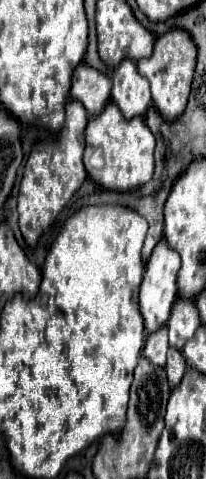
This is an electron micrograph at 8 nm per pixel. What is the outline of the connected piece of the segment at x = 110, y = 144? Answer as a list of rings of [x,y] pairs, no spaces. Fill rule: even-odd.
[[[111,101],[103,107],[103,111],[99,115],[93,115],[87,123],[85,129],[85,139],[87,139],[87,147],[85,147],[85,167],[89,177],[99,183],[105,189],[113,189],[113,191],[129,191],[135,189],[143,183],[147,183],[153,175],[153,151],[155,151],[155,137],[149,131],[149,127],[145,125],[145,119],[141,115],[125,119],[121,109]],[[95,149],[103,149],[103,167],[95,169],[89,163],[89,157]]]

